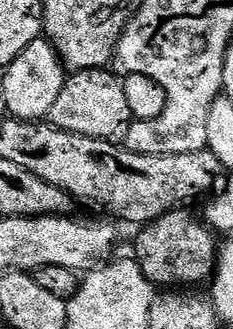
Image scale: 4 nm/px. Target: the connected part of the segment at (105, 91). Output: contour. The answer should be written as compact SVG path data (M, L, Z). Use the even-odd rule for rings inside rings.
M94 68L68 75L61 95L57 97L57 102L53 102L49 120L56 128L66 132L81 134L85 138L114 141L126 133L133 117L125 99L122 79L107 68Z

